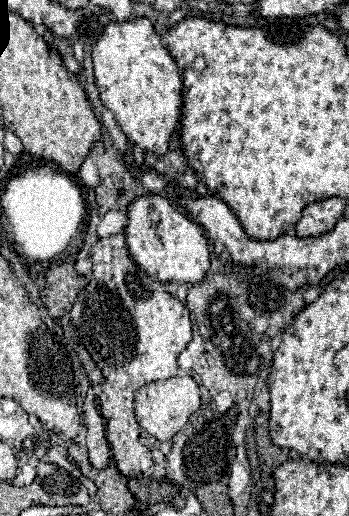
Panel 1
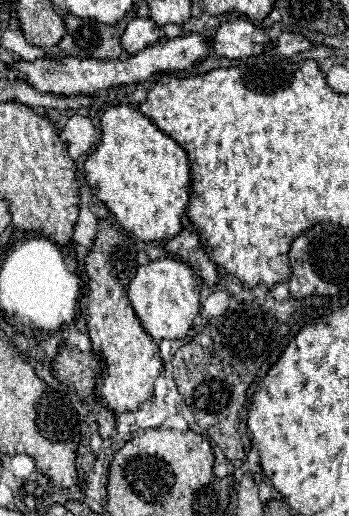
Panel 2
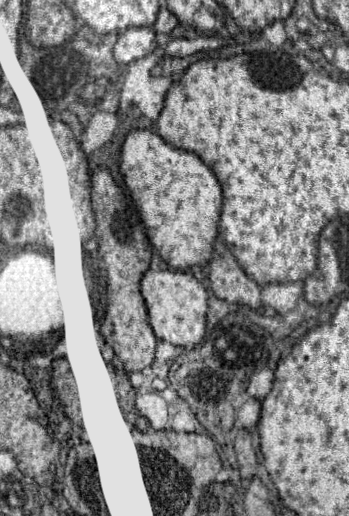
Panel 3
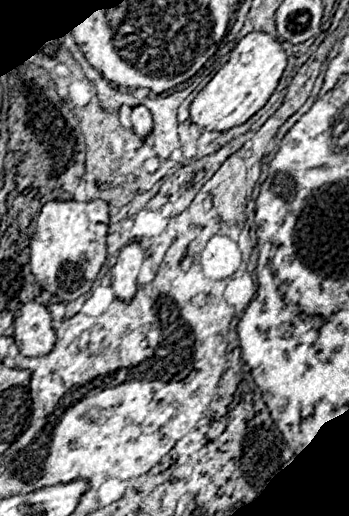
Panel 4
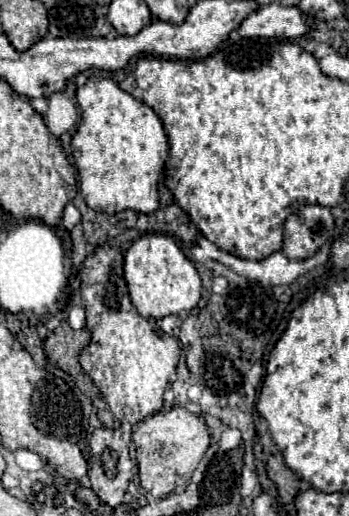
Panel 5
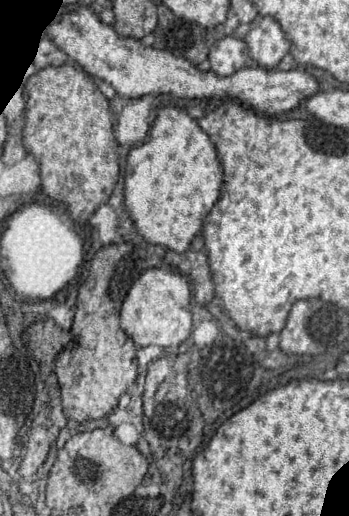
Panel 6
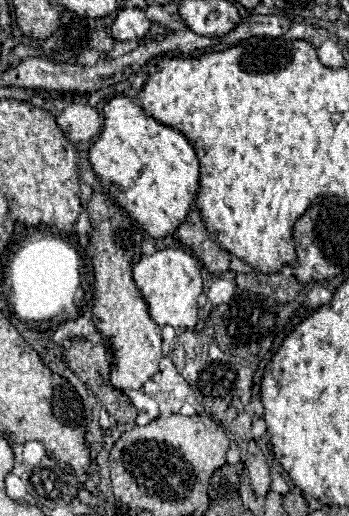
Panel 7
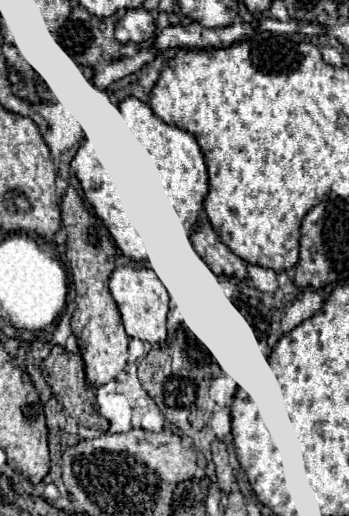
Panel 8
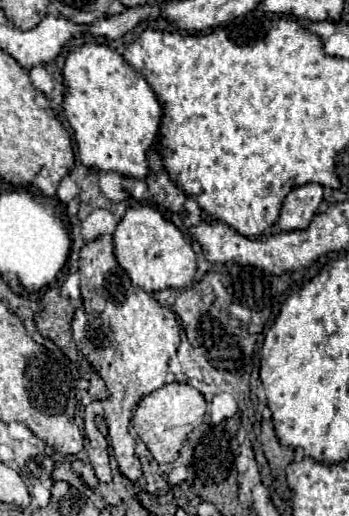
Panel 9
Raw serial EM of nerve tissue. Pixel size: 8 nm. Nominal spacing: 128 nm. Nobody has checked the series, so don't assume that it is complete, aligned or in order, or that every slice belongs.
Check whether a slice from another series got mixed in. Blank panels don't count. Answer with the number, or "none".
4

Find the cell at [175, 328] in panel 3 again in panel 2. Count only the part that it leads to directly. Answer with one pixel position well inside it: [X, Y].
[165, 295]

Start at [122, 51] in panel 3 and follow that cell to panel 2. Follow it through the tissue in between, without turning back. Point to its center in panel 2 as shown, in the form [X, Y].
[142, 34]

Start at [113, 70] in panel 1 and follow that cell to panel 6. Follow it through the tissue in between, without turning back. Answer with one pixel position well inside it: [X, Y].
[173, 182]

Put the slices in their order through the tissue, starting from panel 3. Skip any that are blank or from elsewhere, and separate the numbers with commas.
3, 8, 7, 2, 6, 5, 9, 1

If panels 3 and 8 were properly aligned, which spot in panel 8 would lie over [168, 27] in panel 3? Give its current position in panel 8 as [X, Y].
[165, 16]

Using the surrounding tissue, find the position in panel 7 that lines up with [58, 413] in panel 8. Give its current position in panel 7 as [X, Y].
[95, 408]

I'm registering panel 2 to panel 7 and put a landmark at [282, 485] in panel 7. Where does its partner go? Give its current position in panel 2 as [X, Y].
[274, 508]

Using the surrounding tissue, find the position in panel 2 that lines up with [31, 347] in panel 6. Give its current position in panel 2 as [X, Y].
[55, 371]

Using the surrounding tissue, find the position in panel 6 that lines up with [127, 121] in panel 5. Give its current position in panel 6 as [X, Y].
[187, 146]

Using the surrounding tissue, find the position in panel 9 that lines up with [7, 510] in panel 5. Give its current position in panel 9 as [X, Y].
[6, 486]

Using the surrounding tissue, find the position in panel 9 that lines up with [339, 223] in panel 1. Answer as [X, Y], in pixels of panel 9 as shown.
[315, 209]

